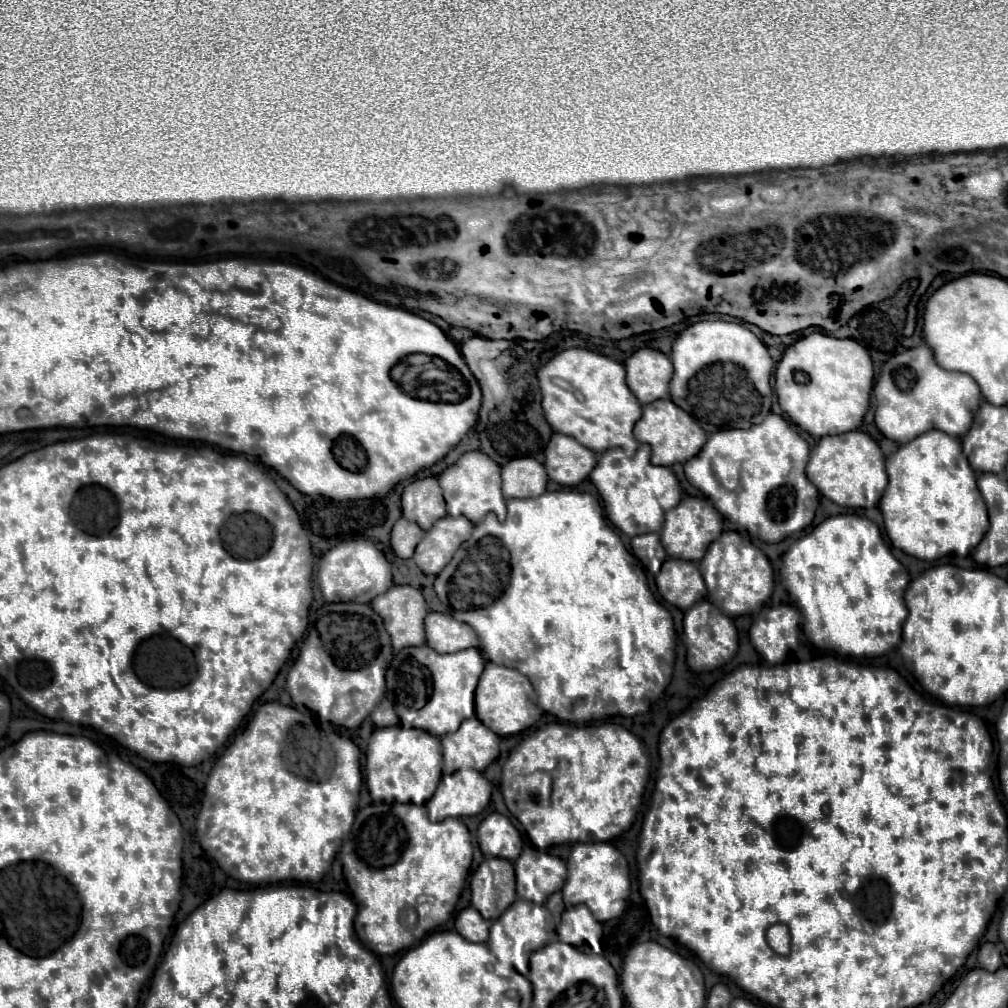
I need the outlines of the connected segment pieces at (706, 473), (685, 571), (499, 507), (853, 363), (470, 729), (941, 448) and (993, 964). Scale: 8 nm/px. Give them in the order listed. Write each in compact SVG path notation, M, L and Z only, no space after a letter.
M769 414L761 424L755 424L747 430L731 428L711 434L701 452L685 462L685 476L695 488L699 488L711 500L711 504L725 518L743 526L751 536L757 536L763 542L781 542L783 538L811 524L819 504L819 492L805 476L807 460L809 460L807 440L801 438L799 432L795 432L781 416Z
M669 558L663 562L655 580L661 598L681 610L689 610L707 594L705 582L695 562Z
M477 450L465 452L455 464L445 468L437 476L437 482L443 490L449 516L465 516L471 522L481 522L489 512L495 512L501 522L505 520L507 506L501 494L501 468L487 454L477 452Z
M811 332L789 346L775 370L775 392L781 410L811 436L857 430L869 408L873 390L873 362L869 352L851 338Z
M477 718L461 722L459 730L441 738L443 772L451 774L459 768L485 770L499 756L499 736L483 726Z
M939 430L917 436L915 440L899 446L899 450L887 458L887 476L889 484L879 502L879 508L885 520L885 532L895 548L909 556L933 562L947 554L967 556L973 546L977 546L981 534L985 534L985 526L989 526L989 520L985 514L985 502L975 484L975 472L971 470L961 450L959 438L941 434Z
M991 942L981 944L979 952L977 952L977 962L985 970L997 970L1001 966L1001 956L999 956L999 950L995 948L995 944L991 944Z

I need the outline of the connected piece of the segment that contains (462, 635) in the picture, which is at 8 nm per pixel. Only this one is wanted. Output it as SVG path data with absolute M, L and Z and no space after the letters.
M429 612L425 616L425 634L427 646L431 646L437 652L451 654L457 650L479 646L477 634L469 624L457 622L441 612Z

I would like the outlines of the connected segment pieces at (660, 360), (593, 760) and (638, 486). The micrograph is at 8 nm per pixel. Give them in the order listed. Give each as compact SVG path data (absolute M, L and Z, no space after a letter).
M641 348L625 362L627 386L641 404L657 398L669 398L669 380L673 376L671 360L651 348Z
M551 722L527 736L507 758L500 789L509 812L521 822L537 848L577 842L609 842L633 824L635 808L647 784L647 756L641 742L619 724L576 725Z
M641 444L633 456L627 456L621 448L605 450L599 454L589 478L597 486L613 526L631 538L645 532L661 532L665 514L681 500L681 486L677 476L669 466L651 464L649 444Z

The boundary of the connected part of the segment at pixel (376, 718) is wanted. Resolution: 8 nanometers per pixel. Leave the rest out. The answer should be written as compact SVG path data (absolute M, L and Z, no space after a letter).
M383 698L381 704L371 712L371 720L373 720L375 726L395 726L395 724L399 724L399 718L395 714L393 702Z

